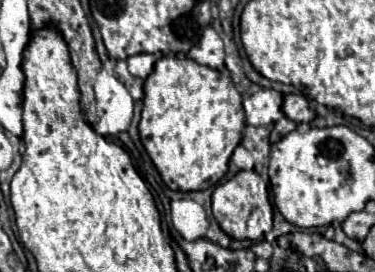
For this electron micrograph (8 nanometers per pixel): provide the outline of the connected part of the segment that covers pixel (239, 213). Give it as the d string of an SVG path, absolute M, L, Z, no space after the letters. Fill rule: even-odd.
M241 170L231 180L219 184L213 190L211 200L215 220L219 222L223 232L227 232L235 240L257 240L272 230L274 207L270 201L269 187L255 170Z

